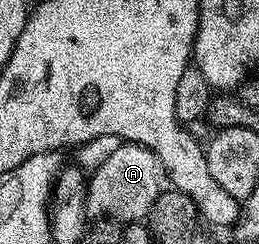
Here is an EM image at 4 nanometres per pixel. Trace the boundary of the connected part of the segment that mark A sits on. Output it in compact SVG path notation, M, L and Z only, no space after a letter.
M123 142L100 167L89 173L86 185L86 215L90 218L117 220L123 225L147 219L156 202L160 185L160 165L150 149Z

